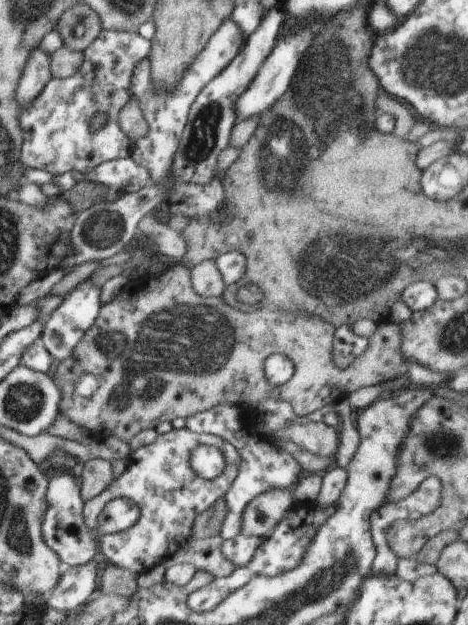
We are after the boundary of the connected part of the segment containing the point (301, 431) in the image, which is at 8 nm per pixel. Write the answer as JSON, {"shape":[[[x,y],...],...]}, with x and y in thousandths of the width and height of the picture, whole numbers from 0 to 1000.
{"shape":[[[684,674],[630,678],[622,685],[613,704],[645,720],[688,731],[714,728],[724,706],[722,685]]]}

